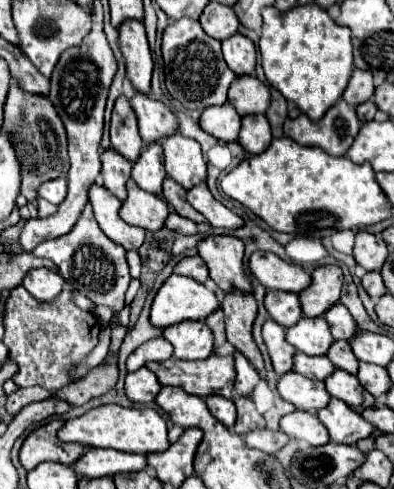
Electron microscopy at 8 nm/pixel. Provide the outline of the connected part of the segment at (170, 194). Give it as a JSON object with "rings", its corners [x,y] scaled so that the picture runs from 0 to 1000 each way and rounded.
{"rings":[[[434,364],[419,368],[419,376],[414,376],[414,405],[424,409],[424,417],[429,417],[449,438],[490,450],[495,458],[520,458],[520,454],[525,454],[525,450],[475,413],[475,393],[470,393],[470,384],[459,384],[444,368],[434,368]]]}

